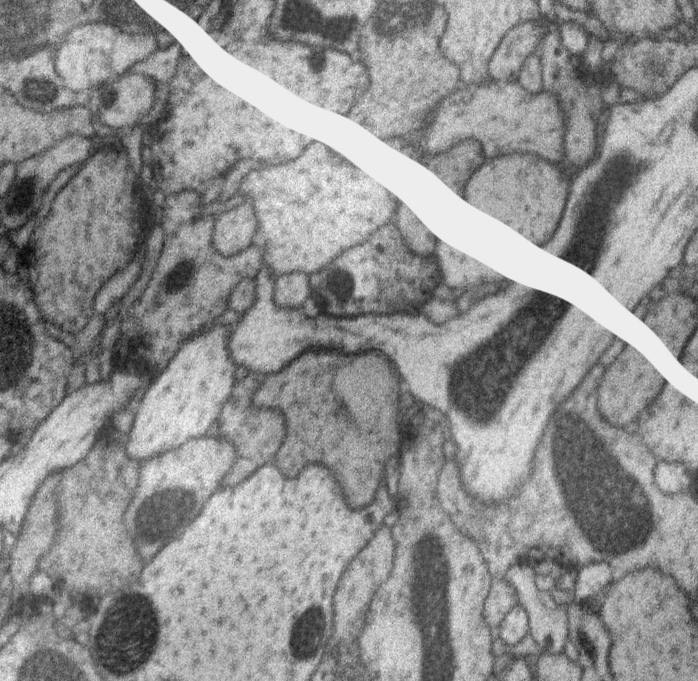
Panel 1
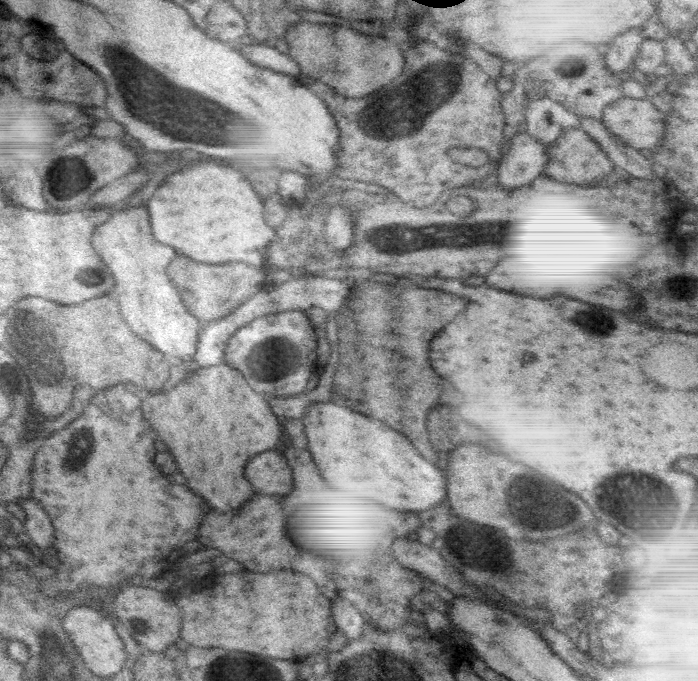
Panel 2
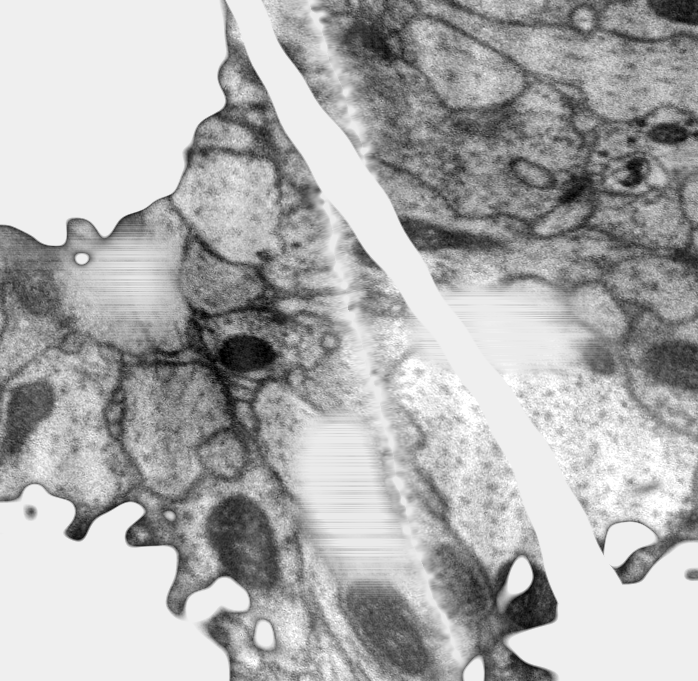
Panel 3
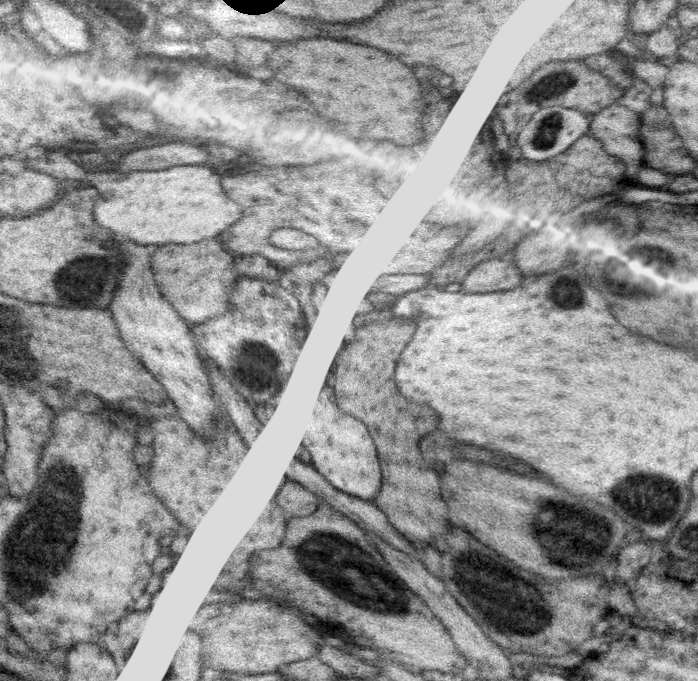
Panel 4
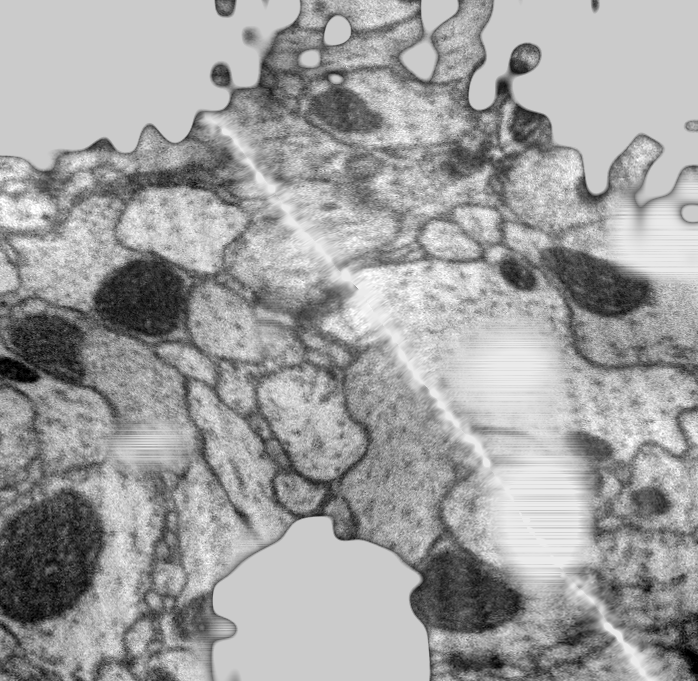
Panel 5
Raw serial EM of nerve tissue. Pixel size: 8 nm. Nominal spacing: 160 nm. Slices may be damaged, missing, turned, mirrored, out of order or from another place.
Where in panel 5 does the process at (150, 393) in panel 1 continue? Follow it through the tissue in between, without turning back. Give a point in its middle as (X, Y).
(308, 413)

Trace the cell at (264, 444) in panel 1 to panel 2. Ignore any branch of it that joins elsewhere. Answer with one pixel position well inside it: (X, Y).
(446, 429)

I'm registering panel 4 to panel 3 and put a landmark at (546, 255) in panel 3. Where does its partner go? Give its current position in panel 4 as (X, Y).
(515, 234)

